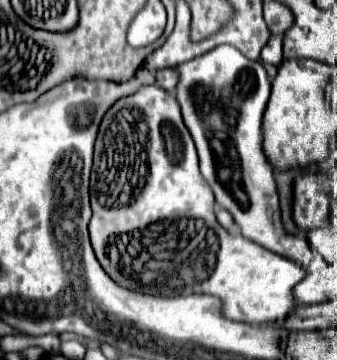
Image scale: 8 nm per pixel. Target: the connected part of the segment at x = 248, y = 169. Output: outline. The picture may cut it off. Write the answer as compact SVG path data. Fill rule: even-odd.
M218 45L216 49L204 53L202 57L196 57L188 63L178 65L178 73L180 73L180 83L176 87L178 91L176 99L182 107L184 123L188 131L192 133L192 139L198 149L200 173L210 185L216 197L216 203L232 213L234 221L240 225L242 235L246 239L256 241L262 247L278 255L286 255L294 261L300 261L304 263L304 267L308 267L308 263L312 261L312 251L308 247L306 237L290 237L282 229L278 193L276 193L276 183L272 175L274 169L262 149L262 117L264 117L264 109L270 97L270 81L262 63L246 59L234 45Z

